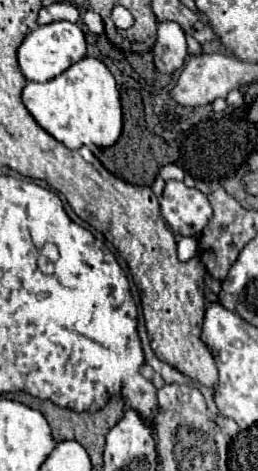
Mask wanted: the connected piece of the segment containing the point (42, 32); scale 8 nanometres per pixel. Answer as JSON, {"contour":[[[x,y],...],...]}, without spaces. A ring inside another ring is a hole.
{"contour":[[[56,21],[56,23],[40,25],[24,37],[18,49],[18,65],[28,81],[44,83],[66,71],[70,65],[78,63],[84,55],[86,55],[86,41],[82,29],[70,21]]]}

